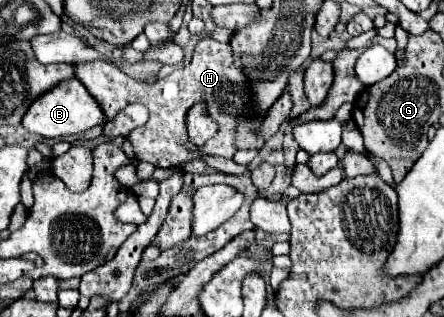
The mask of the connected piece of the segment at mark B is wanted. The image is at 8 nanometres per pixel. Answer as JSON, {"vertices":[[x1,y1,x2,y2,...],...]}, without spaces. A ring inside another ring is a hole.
{"vertices":[[69,79,69,81,61,81,61,85,55,85,53,89,49,89,49,93,43,93,41,97,37,97,37,103,29,105,29,111,25,113,21,125,31,133,37,133,45,139,53,139,53,137,85,133,87,129,99,125,103,121,103,117,105,115,103,115,101,107,89,95,85,85,79,83,77,79]]}

